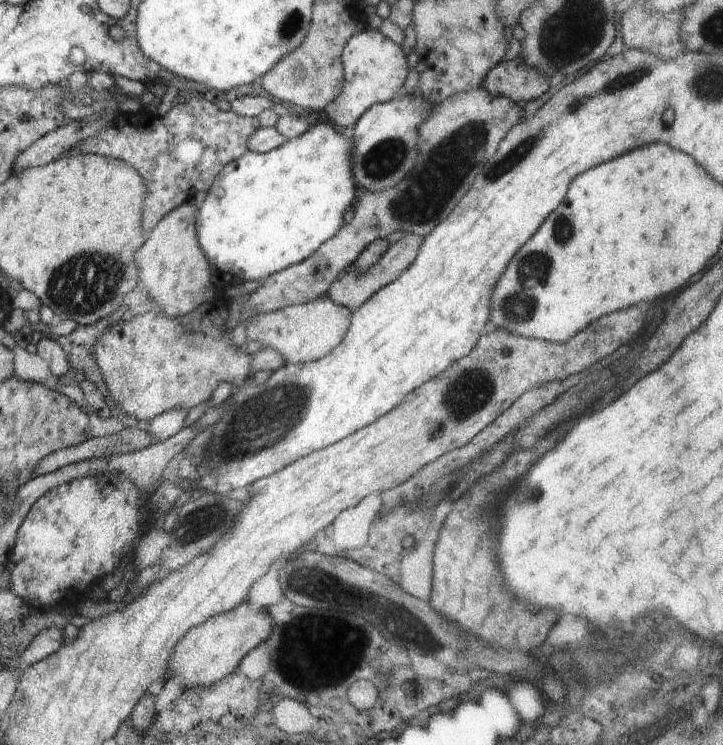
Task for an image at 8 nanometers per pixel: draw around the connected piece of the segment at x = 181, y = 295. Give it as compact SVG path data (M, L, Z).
M190 199L168 212L134 253L139 268L136 287L144 287L149 297L161 306L160 312L171 317L185 315L216 295L209 260L198 242L195 225L198 209L195 200Z

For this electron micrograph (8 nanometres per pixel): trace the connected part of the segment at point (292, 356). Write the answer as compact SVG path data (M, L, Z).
M328 295L271 313L262 312L246 322L246 342L259 340L262 348L274 348L288 363L316 362L343 341L350 328L353 313L349 308L333 303Z

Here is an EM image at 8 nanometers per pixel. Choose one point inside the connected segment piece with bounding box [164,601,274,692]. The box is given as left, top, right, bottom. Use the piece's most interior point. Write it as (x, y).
(212, 650)

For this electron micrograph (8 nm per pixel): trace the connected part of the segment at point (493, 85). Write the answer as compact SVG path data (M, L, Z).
M518 56L509 61L502 60L492 67L480 87L519 103L540 98L548 91L549 80Z

